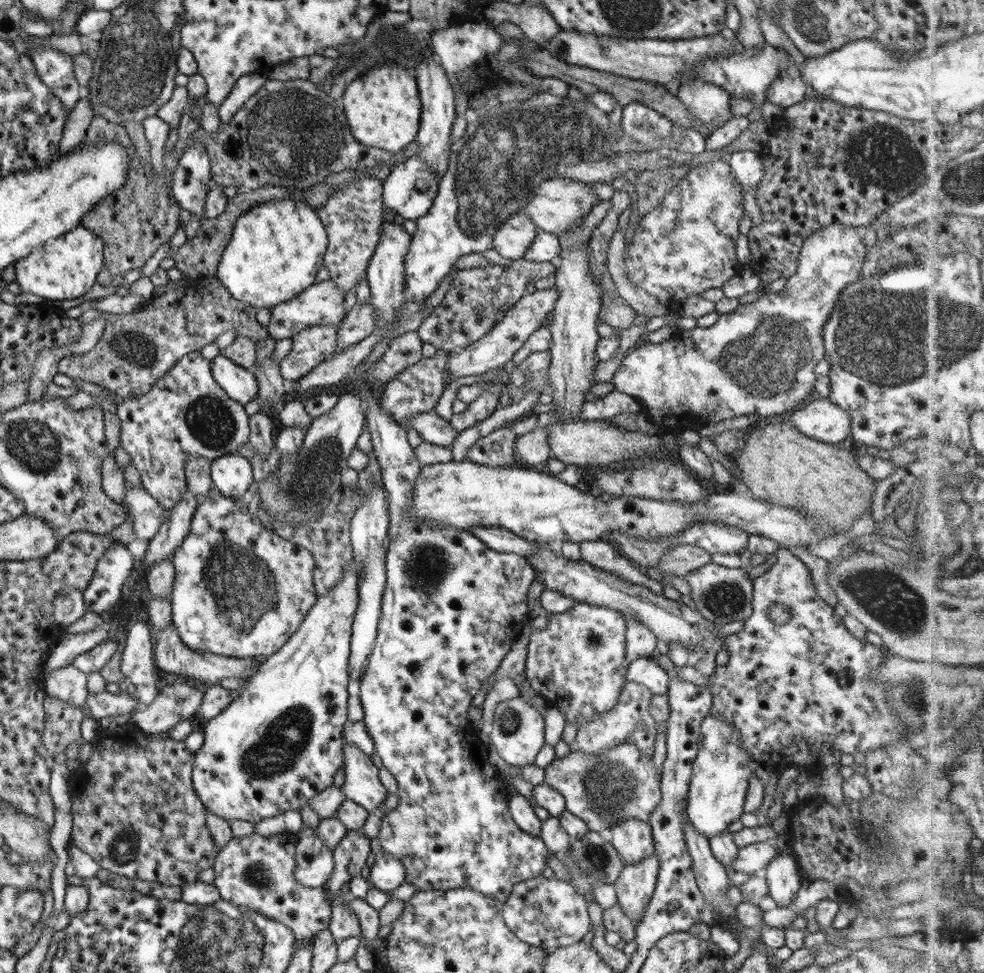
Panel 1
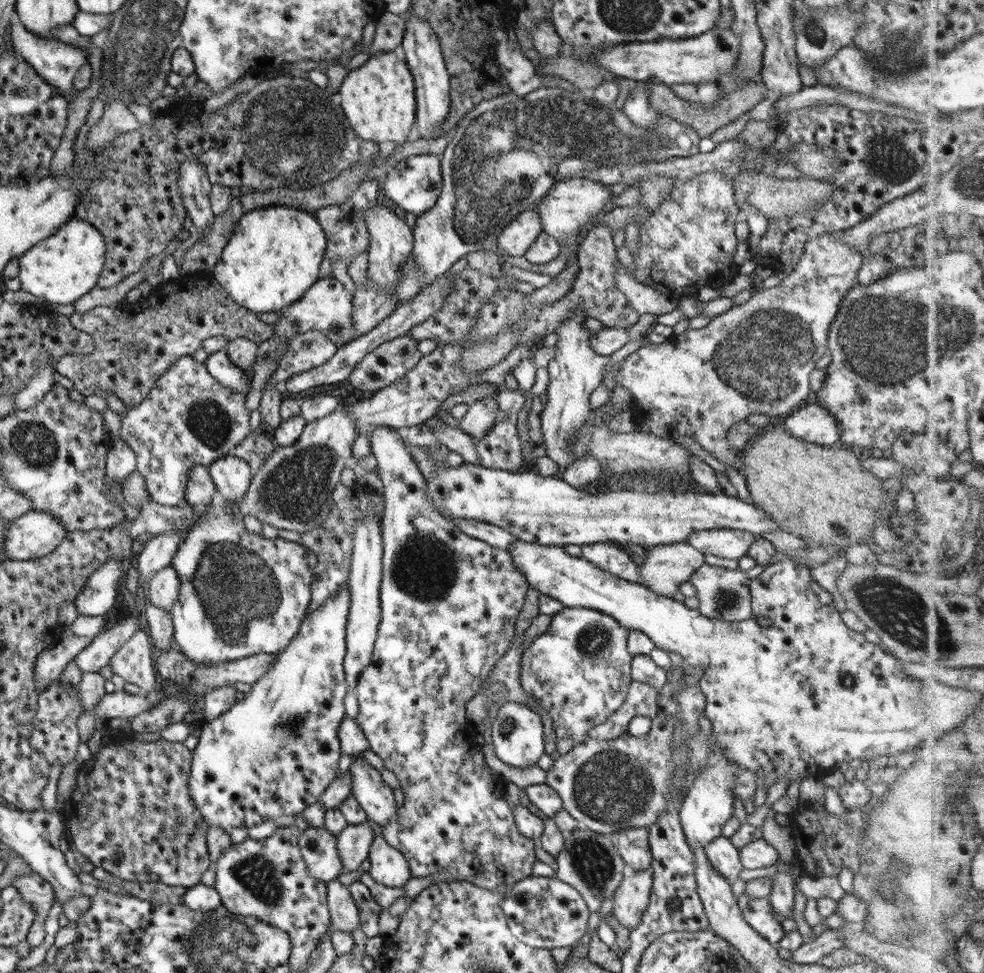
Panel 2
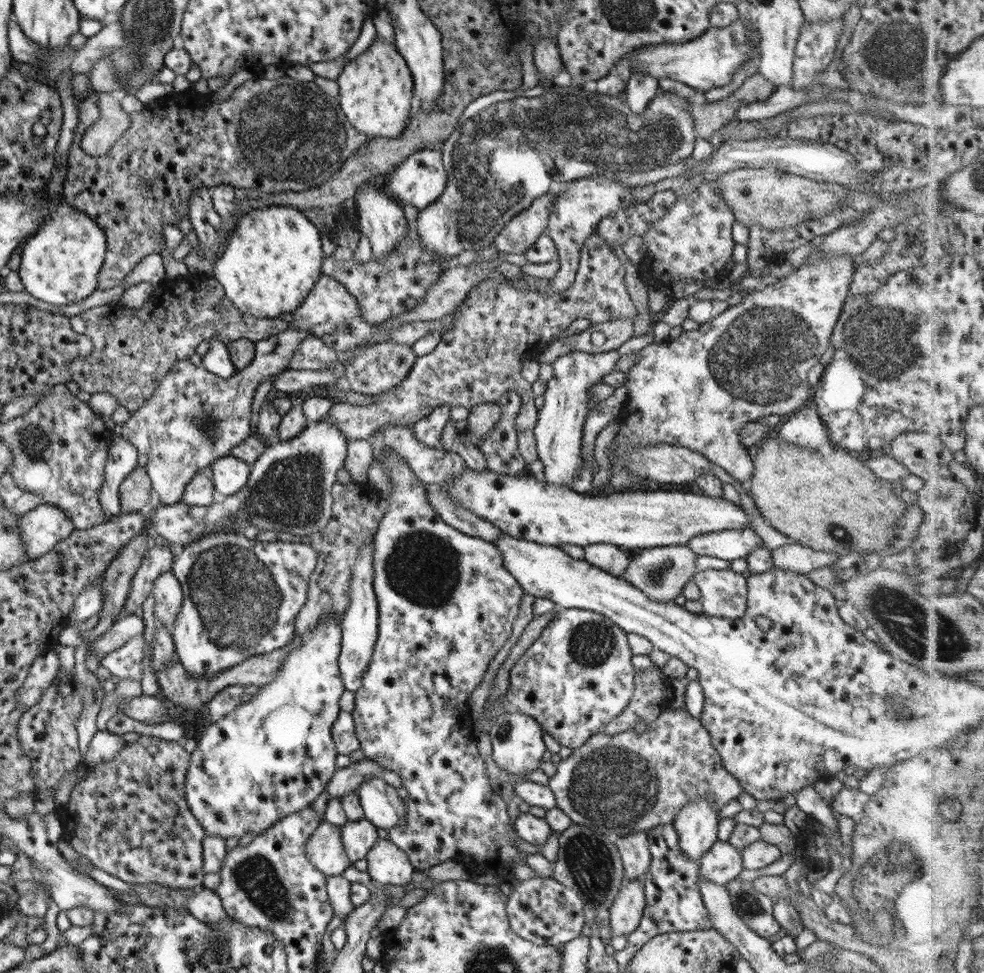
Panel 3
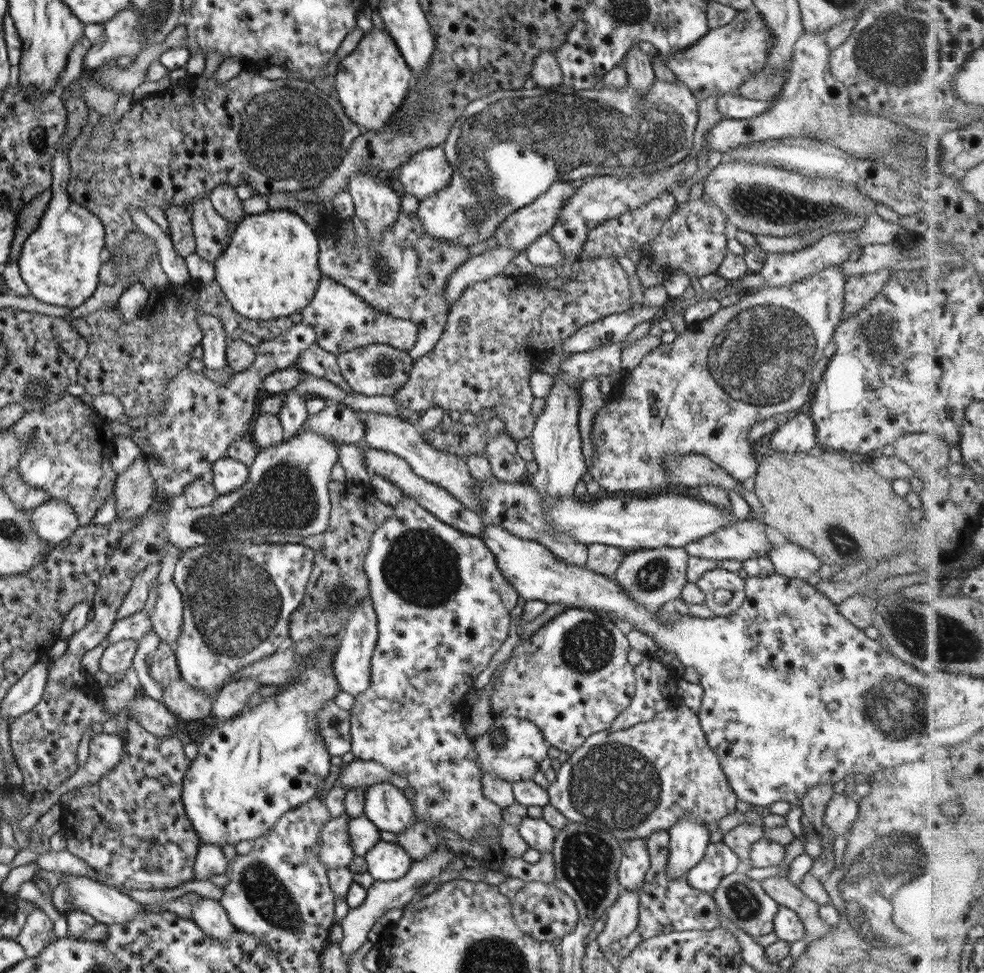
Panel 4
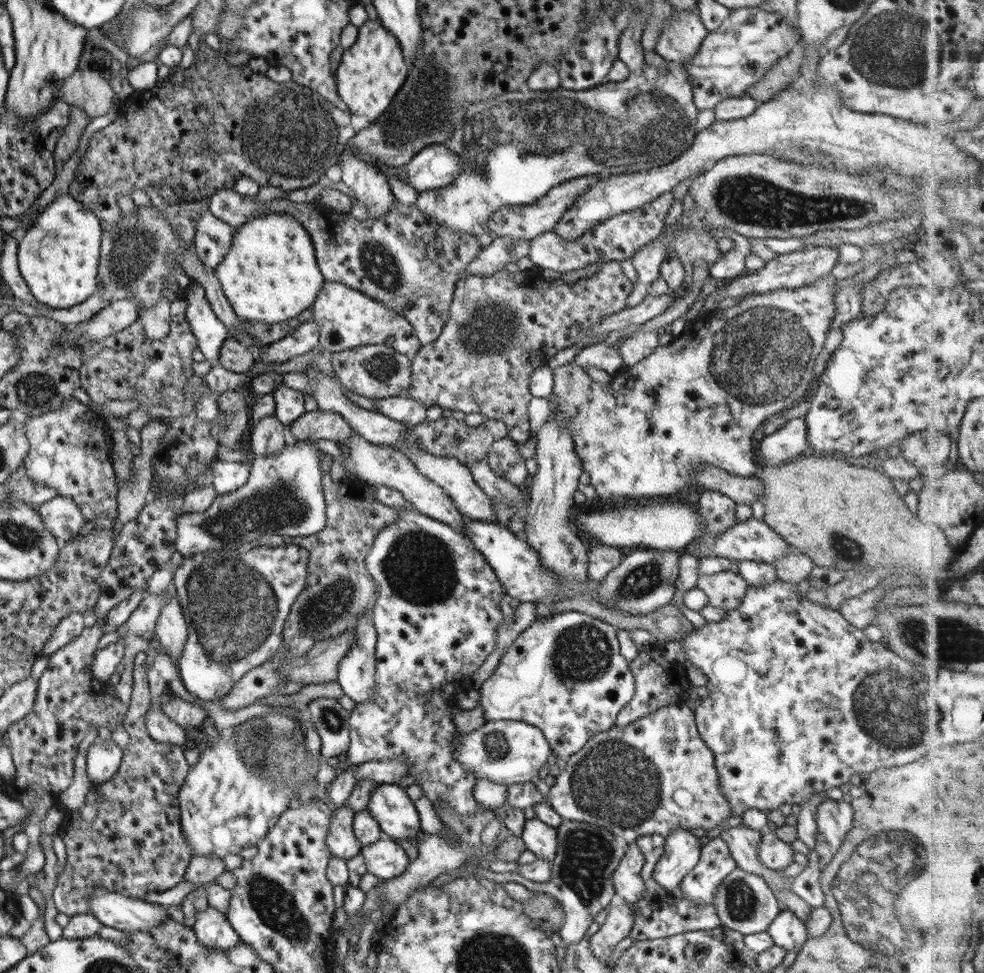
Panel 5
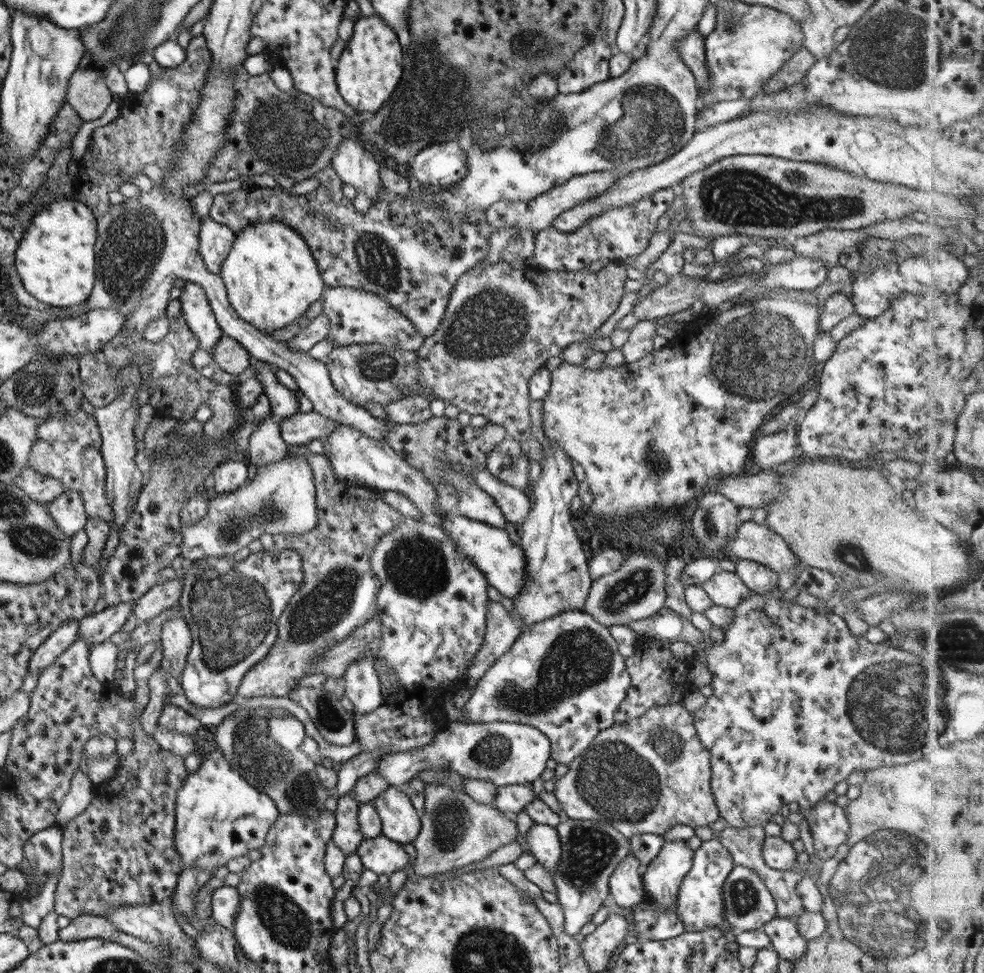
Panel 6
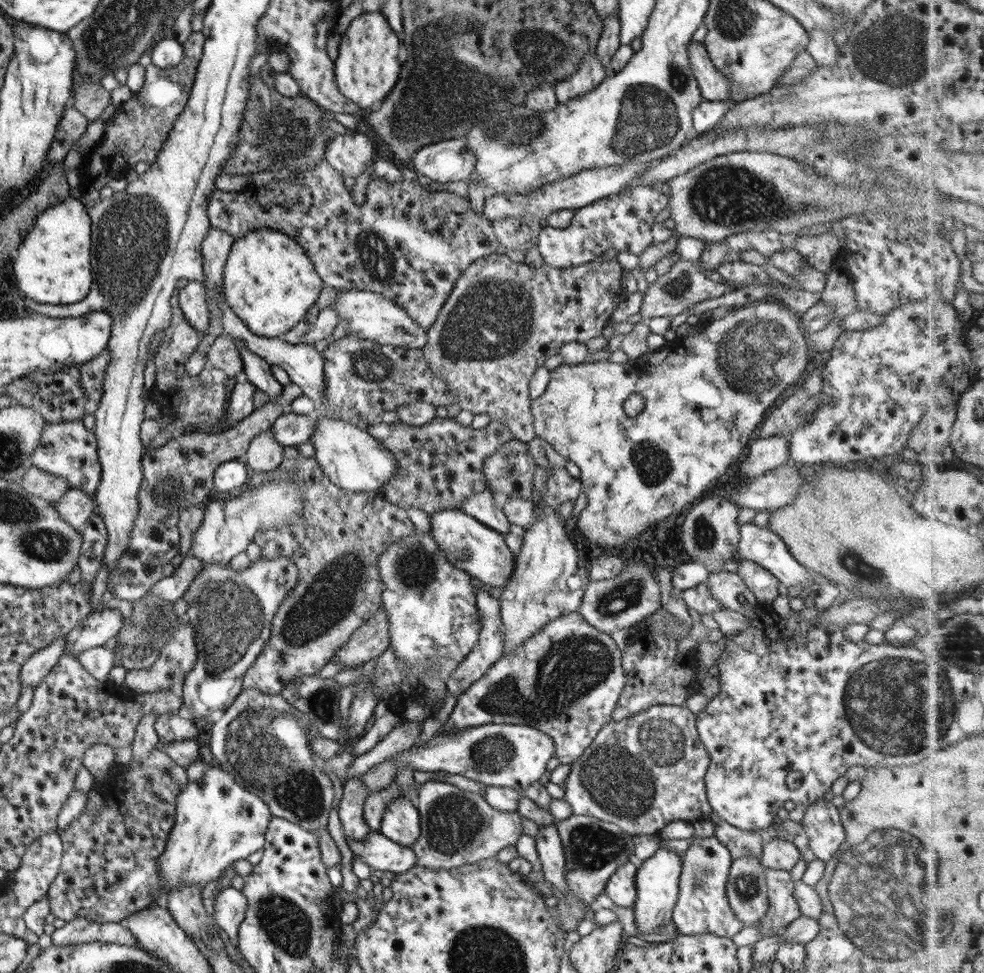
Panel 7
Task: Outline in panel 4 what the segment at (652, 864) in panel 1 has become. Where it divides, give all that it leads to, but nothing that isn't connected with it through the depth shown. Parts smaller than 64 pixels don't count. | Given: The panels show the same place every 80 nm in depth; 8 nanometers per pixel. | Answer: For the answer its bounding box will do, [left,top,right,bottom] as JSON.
[595,889,638,954]

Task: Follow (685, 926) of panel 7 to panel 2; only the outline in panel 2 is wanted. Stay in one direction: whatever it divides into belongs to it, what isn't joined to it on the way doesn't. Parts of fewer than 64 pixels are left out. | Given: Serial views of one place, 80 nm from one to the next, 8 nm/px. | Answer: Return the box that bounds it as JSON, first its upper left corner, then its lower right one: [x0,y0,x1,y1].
[702,835,742,882]

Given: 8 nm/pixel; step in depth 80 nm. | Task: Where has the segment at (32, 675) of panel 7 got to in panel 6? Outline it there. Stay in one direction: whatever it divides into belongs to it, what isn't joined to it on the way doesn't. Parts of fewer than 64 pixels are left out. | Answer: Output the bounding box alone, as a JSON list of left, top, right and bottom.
[27,620,78,673]

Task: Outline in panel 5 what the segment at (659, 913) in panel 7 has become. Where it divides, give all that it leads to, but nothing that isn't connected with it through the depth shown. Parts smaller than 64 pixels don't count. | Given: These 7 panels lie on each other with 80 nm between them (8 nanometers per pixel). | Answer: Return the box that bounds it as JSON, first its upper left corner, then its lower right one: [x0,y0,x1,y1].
[651,828,698,890]

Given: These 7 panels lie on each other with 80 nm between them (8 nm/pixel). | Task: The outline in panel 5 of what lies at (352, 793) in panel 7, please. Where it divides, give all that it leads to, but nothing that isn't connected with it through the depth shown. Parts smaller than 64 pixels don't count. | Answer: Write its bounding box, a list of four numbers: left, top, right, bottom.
[326,802,360,862]

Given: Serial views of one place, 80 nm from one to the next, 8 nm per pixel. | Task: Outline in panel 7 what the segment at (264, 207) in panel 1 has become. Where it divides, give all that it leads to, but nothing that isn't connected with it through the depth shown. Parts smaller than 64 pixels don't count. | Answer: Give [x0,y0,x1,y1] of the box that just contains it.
[222,228,323,338]

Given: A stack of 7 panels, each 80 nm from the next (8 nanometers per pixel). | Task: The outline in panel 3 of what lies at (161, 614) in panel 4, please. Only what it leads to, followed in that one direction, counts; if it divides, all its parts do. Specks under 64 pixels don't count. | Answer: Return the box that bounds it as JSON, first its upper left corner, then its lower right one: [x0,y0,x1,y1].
[150,571,182,631]

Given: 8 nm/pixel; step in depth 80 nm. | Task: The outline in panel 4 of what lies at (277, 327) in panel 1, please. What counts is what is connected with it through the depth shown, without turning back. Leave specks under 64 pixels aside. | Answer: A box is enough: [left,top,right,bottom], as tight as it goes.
[299,276,417,354]

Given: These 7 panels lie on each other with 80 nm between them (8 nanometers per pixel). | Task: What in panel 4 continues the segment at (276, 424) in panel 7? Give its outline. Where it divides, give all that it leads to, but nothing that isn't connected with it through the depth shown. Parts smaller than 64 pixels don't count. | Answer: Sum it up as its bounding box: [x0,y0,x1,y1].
[299,401,364,443]

